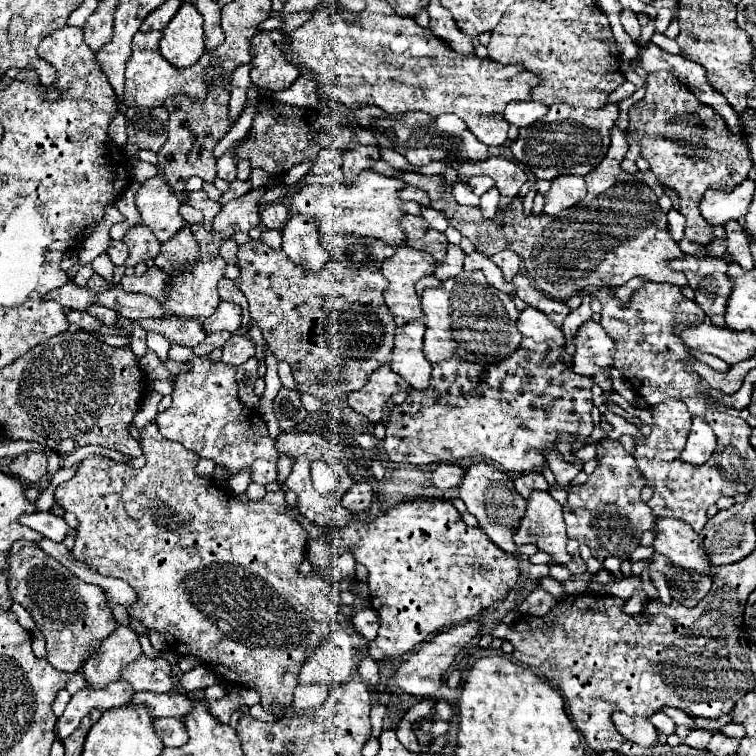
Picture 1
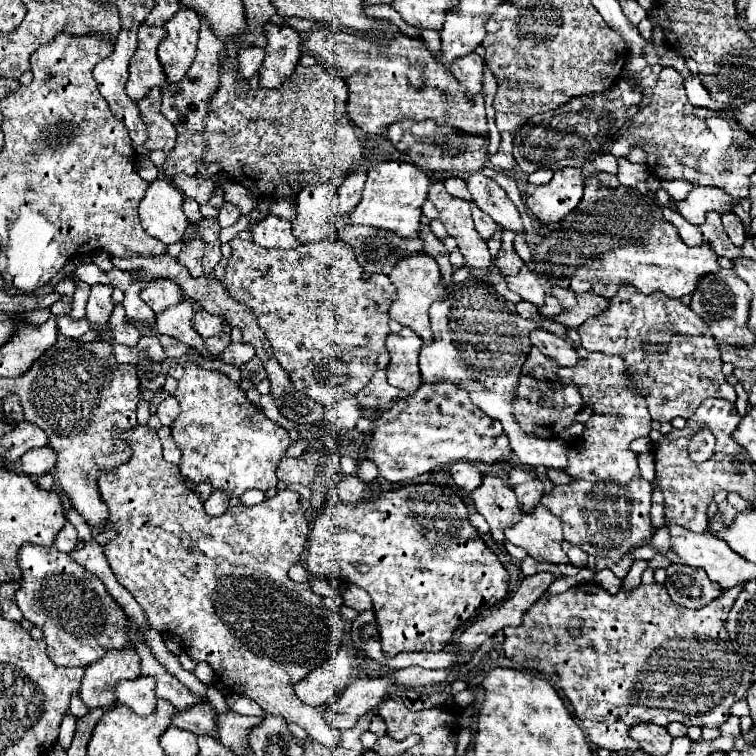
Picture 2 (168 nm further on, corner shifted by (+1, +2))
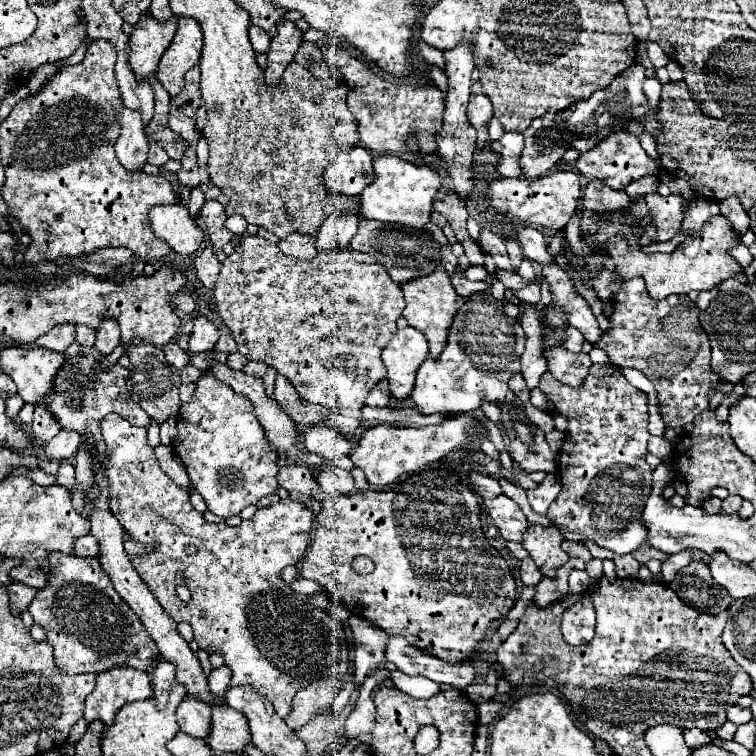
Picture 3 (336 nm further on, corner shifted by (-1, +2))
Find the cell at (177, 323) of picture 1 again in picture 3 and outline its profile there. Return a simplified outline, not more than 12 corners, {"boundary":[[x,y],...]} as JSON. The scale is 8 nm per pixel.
{"boundary":[[176,341],[162,347],[166,359],[178,369],[186,367],[188,353]]}

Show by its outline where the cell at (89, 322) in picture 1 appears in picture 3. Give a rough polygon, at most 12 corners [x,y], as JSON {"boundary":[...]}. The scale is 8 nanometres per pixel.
{"boundary":[[60,323],[34,345],[64,353],[74,343],[74,323]]}

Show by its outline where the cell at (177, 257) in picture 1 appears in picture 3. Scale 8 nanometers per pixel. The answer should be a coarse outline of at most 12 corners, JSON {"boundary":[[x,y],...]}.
{"boundary":[[210,245],[196,253],[194,267],[206,289],[216,285],[220,261]]}

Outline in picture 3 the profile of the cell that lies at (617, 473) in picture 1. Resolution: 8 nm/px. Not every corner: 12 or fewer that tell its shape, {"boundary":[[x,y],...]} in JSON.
{"boundary":[[614,365],[538,387],[570,419],[546,517],[618,555],[648,537],[648,395]]}

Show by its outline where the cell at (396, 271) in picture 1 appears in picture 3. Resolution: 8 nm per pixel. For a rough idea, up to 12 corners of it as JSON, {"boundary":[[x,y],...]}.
{"boundary":[[446,271],[400,285],[408,325],[436,359],[464,303]]}

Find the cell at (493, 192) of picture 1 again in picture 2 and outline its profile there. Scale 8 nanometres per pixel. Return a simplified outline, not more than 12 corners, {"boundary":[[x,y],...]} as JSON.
{"boundary":[[472,203],[472,217],[478,235],[490,241],[496,223]]}

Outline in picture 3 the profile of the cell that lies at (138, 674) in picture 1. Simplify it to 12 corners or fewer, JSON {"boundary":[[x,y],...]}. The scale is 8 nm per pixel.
{"boundary":[[188,693],[178,705],[180,731],[204,739],[210,705]]}

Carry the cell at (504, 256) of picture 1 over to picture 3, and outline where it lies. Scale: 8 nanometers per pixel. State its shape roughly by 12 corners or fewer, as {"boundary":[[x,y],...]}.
{"boundary":[[506,239],[506,249],[512,265],[522,261],[522,249],[518,241]]}

